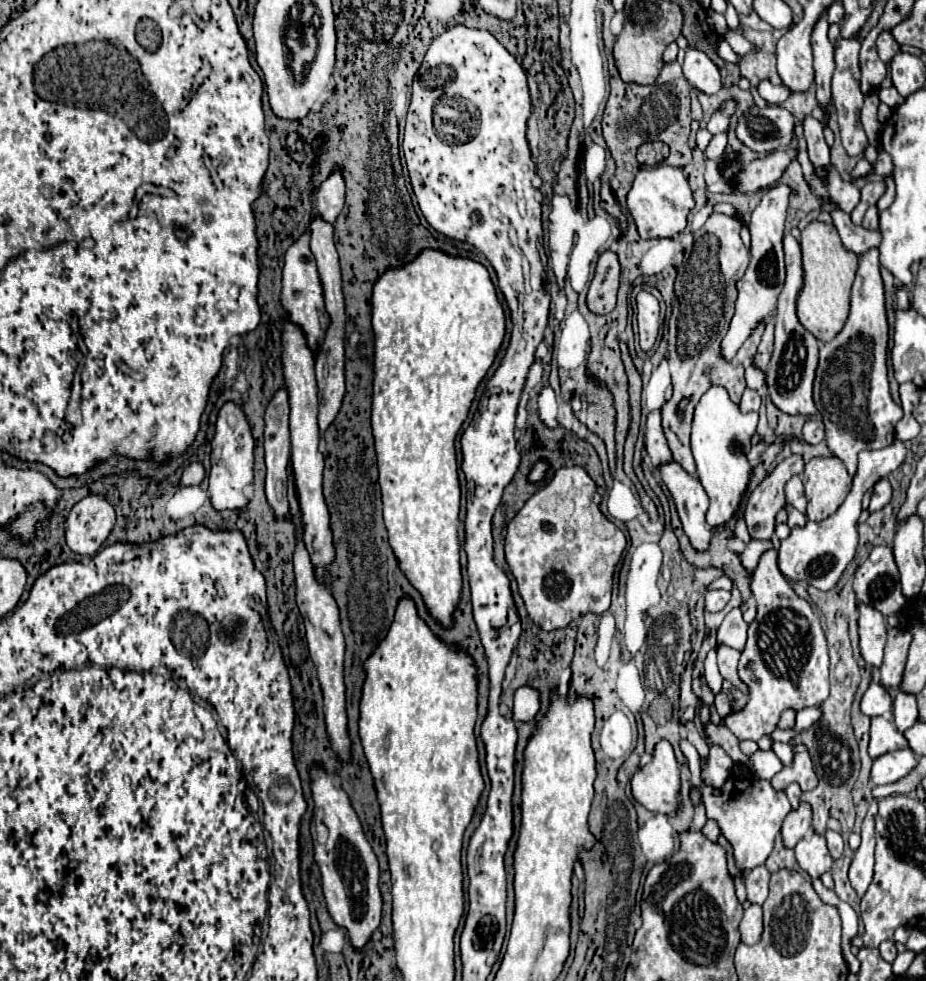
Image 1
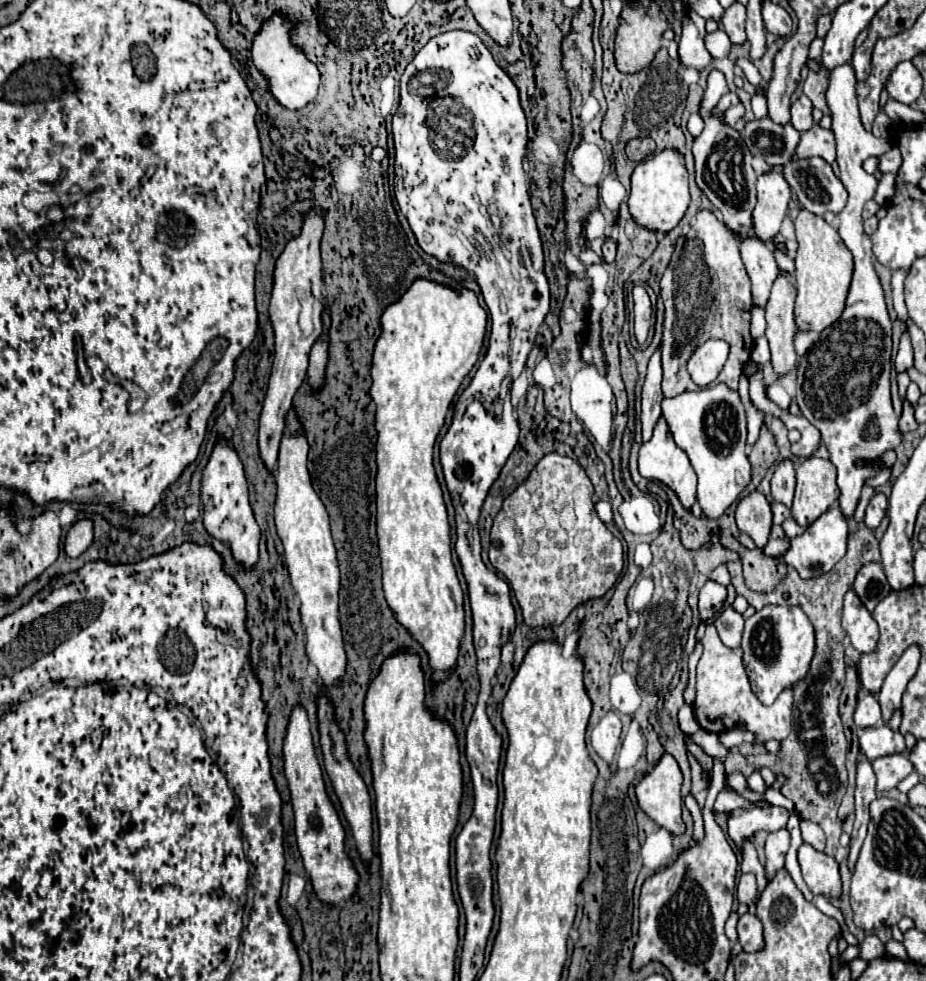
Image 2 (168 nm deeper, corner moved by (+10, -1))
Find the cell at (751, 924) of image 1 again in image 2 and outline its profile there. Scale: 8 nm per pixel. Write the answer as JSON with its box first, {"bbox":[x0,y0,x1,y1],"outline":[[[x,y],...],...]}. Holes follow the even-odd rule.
{"bbox":[737,913,765,953],"outline":[[[751,913],[741,915],[737,931],[739,931],[739,941],[743,945],[743,951],[755,953],[755,951],[761,951],[765,947],[763,925],[755,915],[751,915]]]}

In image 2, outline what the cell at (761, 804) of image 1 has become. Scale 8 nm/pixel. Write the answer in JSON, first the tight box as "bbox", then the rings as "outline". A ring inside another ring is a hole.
{"bbox":[729,807,789,847],"outline":[[[769,807],[769,809],[735,809],[729,817],[729,835],[739,847],[743,839],[753,839],[753,833],[759,829],[765,831],[779,831],[787,827],[789,811],[783,807]]]}

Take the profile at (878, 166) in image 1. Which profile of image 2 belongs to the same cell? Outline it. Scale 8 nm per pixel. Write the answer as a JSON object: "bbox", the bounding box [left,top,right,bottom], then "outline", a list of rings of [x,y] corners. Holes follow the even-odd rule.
{"bbox":[879,145,903,173],"outline":[[[893,145],[893,149],[883,153],[879,159],[881,159],[881,163],[879,163],[881,173],[897,173],[903,163],[903,157],[901,157],[901,151],[897,145]]]}

